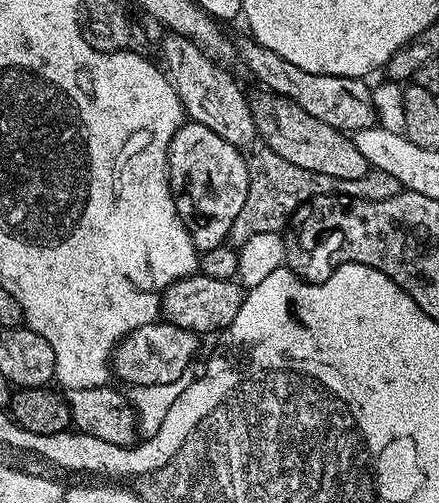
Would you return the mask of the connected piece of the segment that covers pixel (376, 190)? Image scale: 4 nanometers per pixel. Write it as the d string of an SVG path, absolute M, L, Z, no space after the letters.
M257 147L248 154L249 182L247 183L247 199L243 199L243 208L235 215L235 223L231 223L228 244L240 247L251 239L251 235L264 233L281 233L290 224L298 207L311 199L323 195L338 194L342 197L358 197L368 201L391 199L402 192L399 179L395 175L387 175L387 171L370 168L363 179L331 179L331 175L319 175L315 171L307 171L303 167L295 167L295 163L287 163L283 155L275 155L275 151Z

